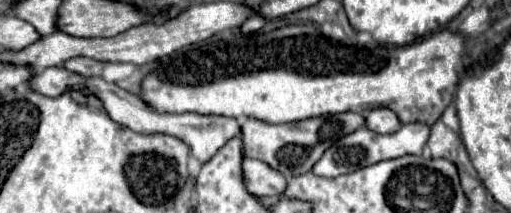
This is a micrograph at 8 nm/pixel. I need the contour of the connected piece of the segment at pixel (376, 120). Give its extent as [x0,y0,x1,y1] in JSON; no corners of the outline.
[365,107,401,133]

